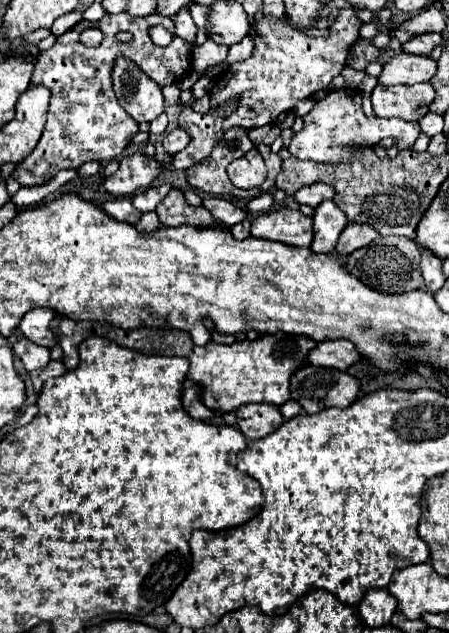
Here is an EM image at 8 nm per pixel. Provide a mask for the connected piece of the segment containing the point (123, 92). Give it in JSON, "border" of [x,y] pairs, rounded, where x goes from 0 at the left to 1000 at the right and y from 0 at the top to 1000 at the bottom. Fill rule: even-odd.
{"border":[[[274,87],[261,90],[252,106],[252,141],[269,169],[310,194],[336,194],[363,179],[359,137]]]}

